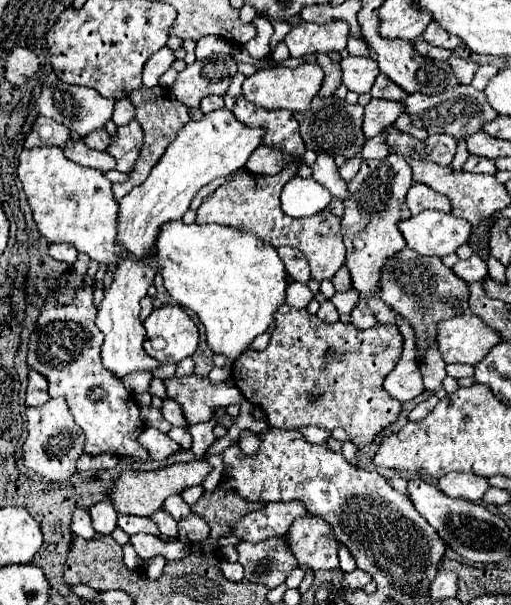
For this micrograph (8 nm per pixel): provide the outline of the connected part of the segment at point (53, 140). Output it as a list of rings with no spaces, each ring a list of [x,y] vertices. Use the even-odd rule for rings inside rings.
[[[39,117],[33,125],[33,131],[25,139],[25,147],[39,147],[39,145],[65,147],[69,143],[69,139],[71,139],[69,129],[55,123],[53,119]]]

